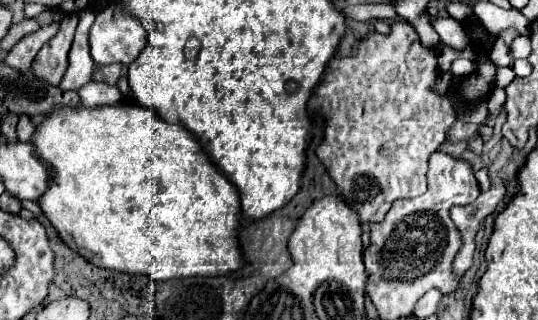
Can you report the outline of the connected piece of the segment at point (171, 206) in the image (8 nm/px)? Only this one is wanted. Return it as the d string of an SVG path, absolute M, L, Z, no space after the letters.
M118 105L118 107L108 107L108 109L56 109L52 115L44 119L40 127L36 127L36 133L32 137L32 145L36 149L36 155L40 155L50 167L52 167L52 181L48 191L38 199L44 215L48 221L54 225L62 241L92 261L92 265L112 269L118 273L130 273L130 275L148 275L156 281L170 281L170 279L186 279L186 277L224 277L240 271L244 267L244 257L238 241L238 231L240 231L240 195L238 189L232 185L228 177L214 165L214 161L206 155L198 139L184 129L182 125L170 125L156 117L156 113L144 105Z

